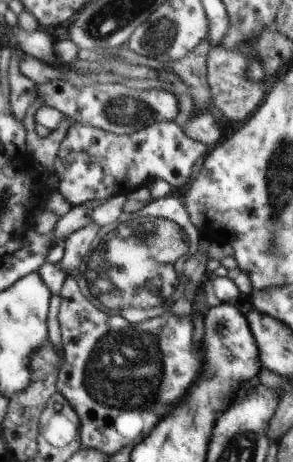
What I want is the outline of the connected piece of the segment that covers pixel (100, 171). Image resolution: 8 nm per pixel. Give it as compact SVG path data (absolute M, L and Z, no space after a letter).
M163 121L126 135L74 122L61 142L55 159L57 191L72 206L87 201L104 201L118 194L129 194L153 179L164 179L172 187L192 181L198 164L210 147L188 137L176 121Z

